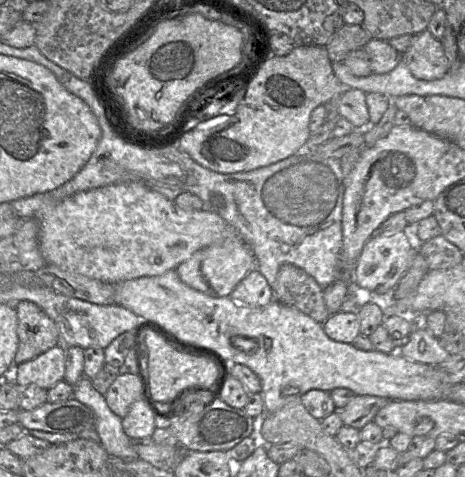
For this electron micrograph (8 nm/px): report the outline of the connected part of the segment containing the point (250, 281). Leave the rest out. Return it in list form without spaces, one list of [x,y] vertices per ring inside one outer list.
[[[256,268],[236,285],[230,297],[239,304],[254,307],[264,307],[274,300],[271,286]]]

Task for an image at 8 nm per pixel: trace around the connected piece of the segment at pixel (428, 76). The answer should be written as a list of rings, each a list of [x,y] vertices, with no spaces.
[[[427,29],[412,35],[409,48],[401,55],[417,79],[432,81],[449,72],[449,63],[441,41],[435,39]]]

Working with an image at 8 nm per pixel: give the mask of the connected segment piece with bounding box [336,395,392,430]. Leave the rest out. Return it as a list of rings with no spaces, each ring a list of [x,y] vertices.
[[[355,395],[339,412],[343,426],[351,426],[358,430],[373,421],[377,412],[392,400],[379,396]]]

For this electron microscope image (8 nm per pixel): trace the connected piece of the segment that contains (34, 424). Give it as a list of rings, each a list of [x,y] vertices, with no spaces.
[[[74,397],[55,403],[46,402],[31,410],[20,410],[18,423],[26,431],[41,430],[70,434],[95,430],[95,414],[91,408]]]

